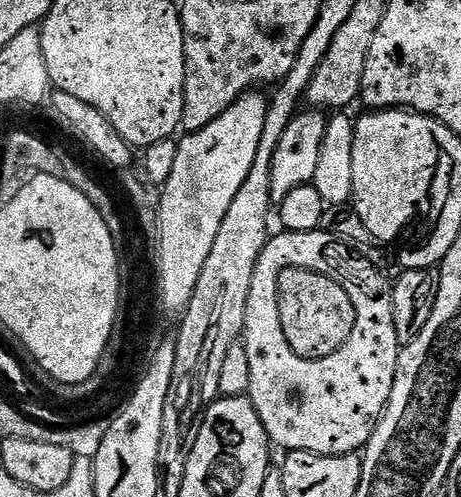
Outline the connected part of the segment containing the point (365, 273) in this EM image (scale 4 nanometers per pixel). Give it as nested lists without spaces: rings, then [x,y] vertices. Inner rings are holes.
[[[287,231],[276,237],[268,238],[265,249],[261,253],[261,257],[257,261],[257,269],[253,273],[253,281],[249,289],[249,301],[247,302],[247,316],[243,322],[243,334],[241,336],[242,342],[245,344],[251,356],[251,368],[249,369],[249,389],[247,395],[251,400],[253,409],[257,409],[257,417],[261,417],[261,425],[265,425],[265,433],[267,438],[271,440],[276,448],[283,447],[284,452],[289,451],[304,451],[305,453],[313,453],[314,455],[354,455],[362,452],[366,448],[367,442],[373,437],[375,427],[379,424],[379,418],[383,416],[383,411],[387,408],[389,397],[393,393],[393,381],[397,373],[397,365],[399,364],[399,352],[401,344],[397,337],[397,329],[393,321],[393,301],[391,300],[391,292],[393,290],[392,284],[387,283],[387,279],[370,263],[367,259],[362,259],[348,244],[344,243],[342,239],[334,239],[329,233],[320,231]],[[287,263],[303,264],[307,268],[316,271],[319,274],[328,275],[333,281],[337,281],[349,293],[350,299],[356,305],[357,309],[357,327],[353,329],[352,335],[345,341],[343,351],[333,356],[325,356],[320,360],[305,363],[303,359],[298,358],[292,354],[292,350],[287,347],[287,343],[282,340],[282,327],[280,320],[280,300],[283,290],[280,288],[282,280],[279,279],[279,271],[286,268]]]

